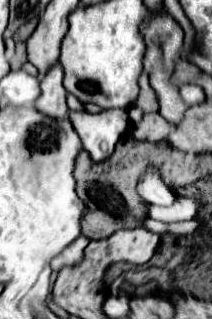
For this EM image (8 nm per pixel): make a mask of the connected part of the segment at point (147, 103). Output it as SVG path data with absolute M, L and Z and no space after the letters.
M146 73L140 77L140 95L138 95L134 107L142 107L144 111L150 111L150 109L156 111L156 109L158 109L158 107L156 107L156 95L154 95L154 91L150 91L150 87L148 87L148 77L146 77Z

